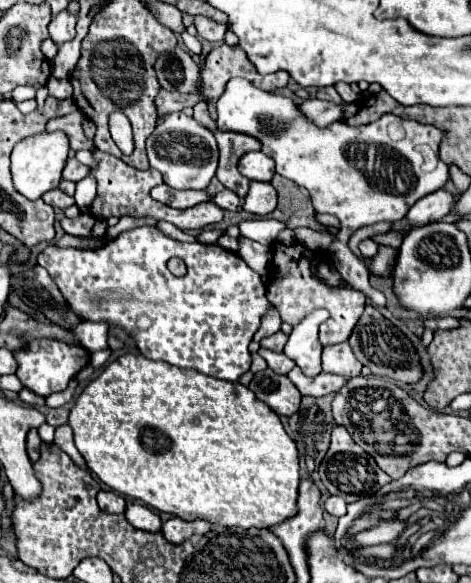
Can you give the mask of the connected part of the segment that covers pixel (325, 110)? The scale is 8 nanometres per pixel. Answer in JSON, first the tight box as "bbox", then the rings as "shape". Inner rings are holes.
{"bbox":[298,99,342,127],"shape":[[[306,99],[304,103],[298,105],[300,113],[314,125],[318,127],[326,127],[334,121],[338,121],[338,117],[342,115],[342,109],[330,101],[320,101],[320,99]]]}

